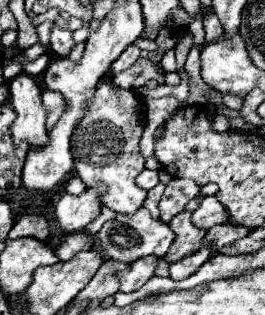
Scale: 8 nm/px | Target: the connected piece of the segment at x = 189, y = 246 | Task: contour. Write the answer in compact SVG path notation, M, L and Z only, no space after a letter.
M182 212L178 214L172 222L170 228L176 230L176 240L170 248L170 252L166 254L168 262L176 262L192 252L196 252L202 246L210 246L204 238L206 238L206 230L200 230L192 224L192 212Z

